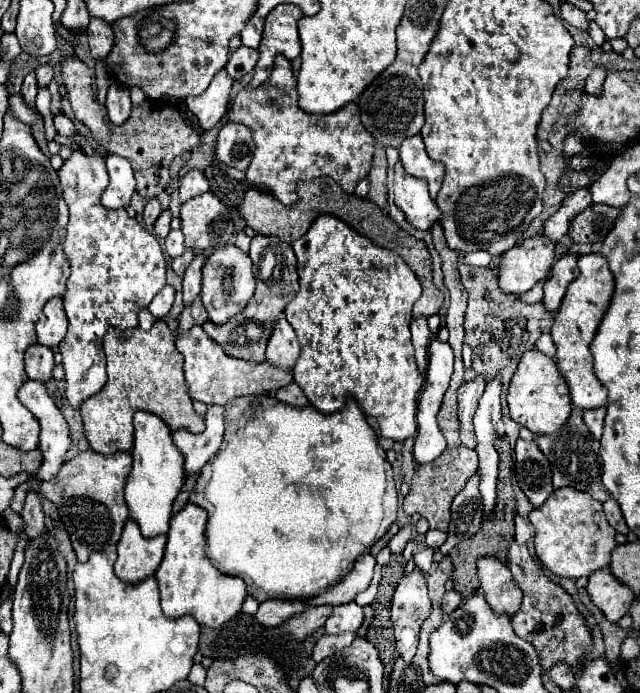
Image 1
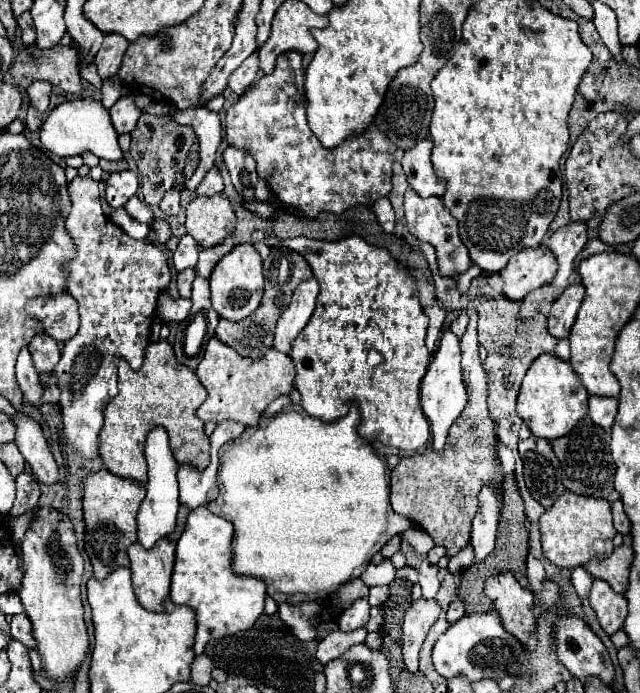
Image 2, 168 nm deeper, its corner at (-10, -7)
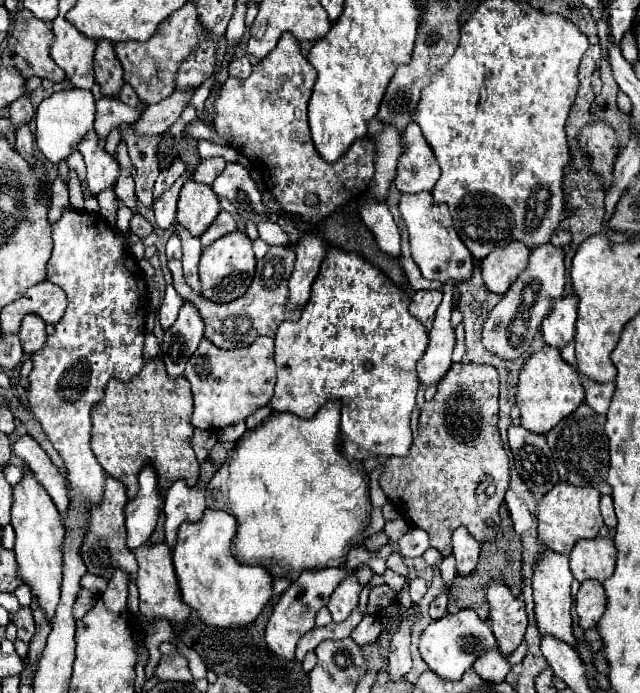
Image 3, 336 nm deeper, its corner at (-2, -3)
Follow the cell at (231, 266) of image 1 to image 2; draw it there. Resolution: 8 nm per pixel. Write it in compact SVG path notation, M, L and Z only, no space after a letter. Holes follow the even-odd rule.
M239 243L229 251L213 269L211 277L211 301L219 317L229 321L241 321L249 317L263 297L263 261L253 243Z

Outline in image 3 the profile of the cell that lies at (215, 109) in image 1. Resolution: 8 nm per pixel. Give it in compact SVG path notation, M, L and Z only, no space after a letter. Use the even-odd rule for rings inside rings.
M185 173L181 175L155 203L153 203L153 209L155 209L155 221L161 229L169 229L173 219L175 219L175 211L177 211L177 197L179 197L179 191L181 187L185 185L185 181L191 179L193 173Z

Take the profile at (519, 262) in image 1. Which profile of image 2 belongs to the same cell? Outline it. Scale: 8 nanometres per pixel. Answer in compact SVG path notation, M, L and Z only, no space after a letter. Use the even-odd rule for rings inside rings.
M545 245L537 249L523 249L511 263L507 263L499 275L503 277L503 295L511 301L521 301L527 293L539 289L555 277L557 261Z

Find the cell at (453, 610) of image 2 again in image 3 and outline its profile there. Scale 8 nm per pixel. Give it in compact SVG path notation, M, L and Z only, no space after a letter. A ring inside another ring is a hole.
M441 593L441 595L431 603L429 615L431 615L433 619L441 619L441 617L447 615L447 595L445 595L445 593Z

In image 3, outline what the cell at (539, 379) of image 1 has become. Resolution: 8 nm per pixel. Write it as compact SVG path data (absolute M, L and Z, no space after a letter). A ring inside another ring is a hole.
M545 345L525 361L519 373L515 399L521 411L521 425L533 433L545 435L585 401L585 391L581 387L577 371L561 359L559 349Z

